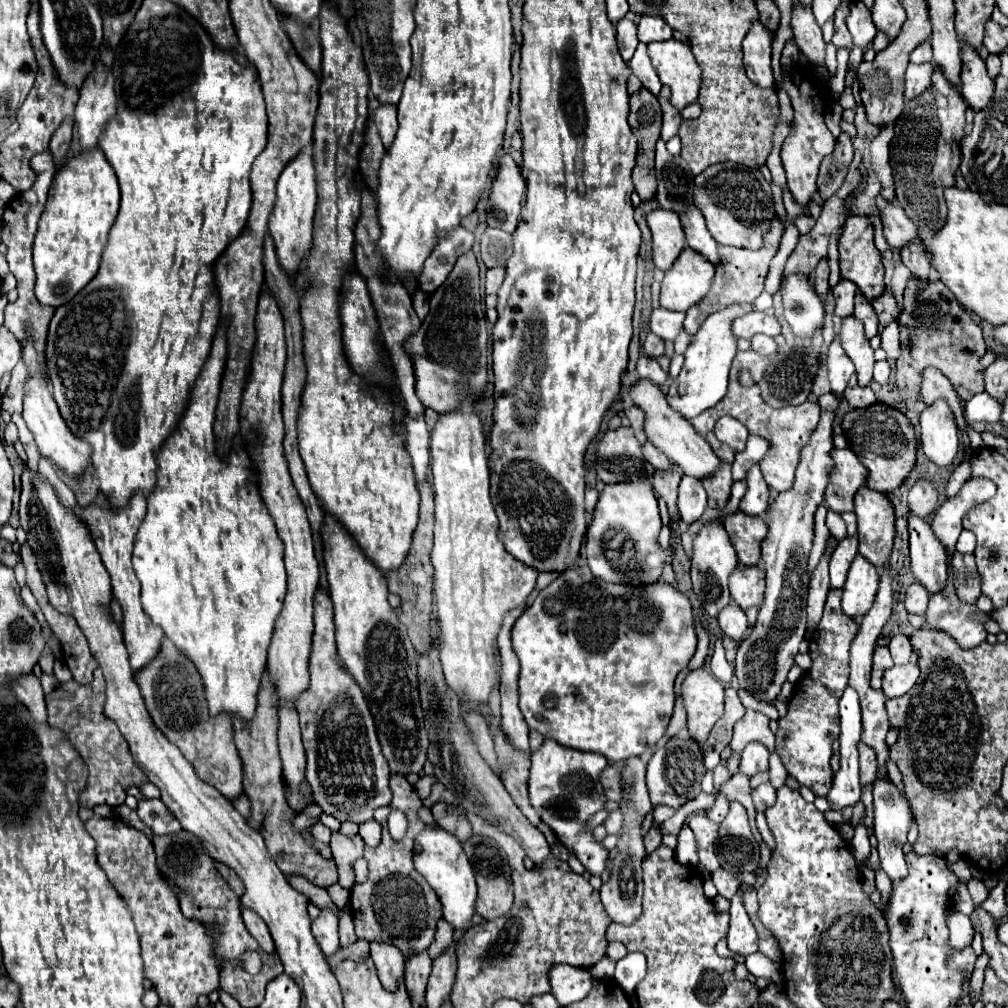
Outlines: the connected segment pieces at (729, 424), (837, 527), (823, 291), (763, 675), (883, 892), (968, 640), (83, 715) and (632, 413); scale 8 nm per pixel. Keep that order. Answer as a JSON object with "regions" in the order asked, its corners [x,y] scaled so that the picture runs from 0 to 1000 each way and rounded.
{"regions":[[[[718,413],[718,415],[714,415],[714,417],[710,419],[708,431],[710,431],[710,435],[712,435],[716,440],[722,440],[722,442],[728,444],[730,448],[736,448],[736,446],[740,444],[743,428],[740,427],[740,423],[738,423],[736,419],[732,419],[730,415]]],[[[821,508],[821,514],[819,514],[819,520],[821,520],[821,524],[823,524],[823,530],[829,534],[829,536],[837,536],[839,534],[839,520],[837,520],[837,516],[835,516],[835,512],[833,510],[829,510],[829,508]]],[[[815,258],[812,264],[810,264],[810,270],[808,270],[808,286],[812,290],[812,294],[819,296],[821,292],[821,274],[823,274],[823,266],[821,266],[821,260]]],[[[827,389],[813,393],[813,419],[806,429],[806,444],[800,442],[794,466],[802,466],[802,472],[792,470],[788,476],[786,490],[772,490],[770,506],[760,506],[762,530],[756,536],[756,556],[760,562],[760,593],[754,601],[750,623],[742,635],[736,637],[730,649],[730,673],[736,685],[744,687],[750,694],[766,696],[780,677],[782,665],[788,659],[788,651],[800,627],[800,587],[802,587],[802,550],[808,534],[808,510],[815,500],[821,472],[827,464],[823,448],[825,440],[825,417],[831,405]]],[[[871,863],[871,865],[869,865],[869,883],[871,883],[871,885],[873,885],[873,889],[875,889],[873,903],[877,905],[877,897],[881,897],[881,889],[885,887],[885,875],[881,873],[881,869],[879,869],[875,863]]],[[[944,571],[938,583],[933,589],[923,591],[923,599],[919,605],[919,617],[923,623],[935,625],[937,629],[944,631],[952,643],[964,643],[978,635],[976,619],[980,609],[970,605],[964,599],[954,597],[944,581]]],[[[95,663],[91,679],[81,681],[71,675],[65,679],[58,679],[46,690],[48,718],[62,722],[69,730],[69,736],[79,746],[79,750],[83,752],[89,764],[85,784],[79,788],[79,800],[85,800],[85,802],[93,802],[99,798],[107,798],[115,802],[123,798],[125,782],[141,780],[147,776],[145,768],[139,762],[135,762],[123,730],[115,722],[115,718],[103,710],[103,685],[105,683],[103,683],[101,665]]],[[[625,403],[625,405],[619,405],[619,411],[625,417],[625,423],[631,429],[631,435],[635,437],[635,440],[639,440],[641,438],[641,431],[639,431],[639,409],[635,405],[631,405],[631,403]]]]}

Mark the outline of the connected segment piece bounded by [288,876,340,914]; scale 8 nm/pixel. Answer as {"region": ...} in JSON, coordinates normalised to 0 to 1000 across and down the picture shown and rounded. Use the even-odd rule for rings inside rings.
{"region":[[[286,869],[286,877],[290,879],[290,881],[294,881],[296,885],[300,885],[302,889],[306,889],[308,891],[308,895],[312,895],[315,901],[329,901],[333,907],[337,905],[333,899],[331,899],[331,895],[327,893],[327,889],[325,889],[325,885],[321,883],[321,881],[313,881],[312,877],[306,877],[306,873],[298,873],[298,869]]]}

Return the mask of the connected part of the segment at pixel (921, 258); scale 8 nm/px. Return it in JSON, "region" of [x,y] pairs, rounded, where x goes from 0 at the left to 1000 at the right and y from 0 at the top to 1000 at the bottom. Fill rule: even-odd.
{"region":[[[911,242],[899,244],[899,246],[895,248],[895,260],[897,260],[897,264],[905,270],[905,274],[915,280],[915,286],[919,286],[921,280],[923,280],[923,260],[921,260],[921,256],[917,254],[915,246],[913,246]]]}

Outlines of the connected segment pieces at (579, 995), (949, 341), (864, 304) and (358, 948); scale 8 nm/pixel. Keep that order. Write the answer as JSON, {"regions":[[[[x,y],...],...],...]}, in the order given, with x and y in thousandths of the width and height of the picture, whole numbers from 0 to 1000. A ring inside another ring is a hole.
{"regions":[[[[552,956],[548,964],[544,964],[544,972],[548,976],[548,988],[556,998],[563,998],[583,988],[587,982],[587,968],[583,962],[567,960],[563,956]]],[[[901,278],[901,286],[897,290],[897,308],[891,321],[895,351],[889,359],[889,381],[897,393],[905,395],[913,391],[913,371],[919,363],[931,365],[944,379],[956,399],[960,399],[966,391],[976,389],[976,365],[972,355],[978,349],[978,341],[974,327],[933,278],[923,280],[919,288],[913,288],[911,278]]],[[[851,292],[851,294],[849,294],[847,315],[851,315],[851,317],[855,317],[855,319],[857,319],[857,329],[859,329],[859,333],[861,333],[861,335],[865,335],[865,333],[869,333],[869,331],[871,331],[871,313],[869,313],[869,310],[867,310],[865,302],[863,302],[855,292]]],[[[353,933],[353,935],[347,937],[347,938],[343,938],[342,940],[337,939],[331,947],[324,949],[323,951],[328,960],[331,960],[343,950],[351,950],[351,952],[363,950],[361,946],[367,946],[367,944],[365,944],[365,935]]]]}

